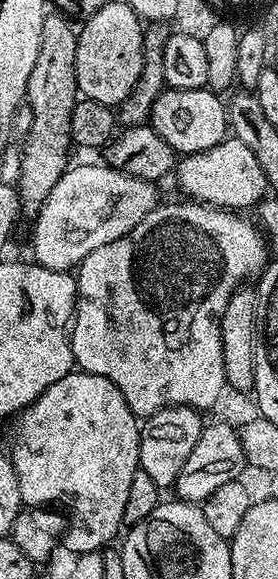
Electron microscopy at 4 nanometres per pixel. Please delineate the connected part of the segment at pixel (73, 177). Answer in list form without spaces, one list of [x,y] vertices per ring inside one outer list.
[[[106,164],[72,165],[61,180],[53,184],[53,192],[49,192],[45,204],[41,204],[39,213],[34,215],[30,257],[36,266],[50,270],[70,271],[78,267],[89,252],[97,252],[97,248],[105,248],[105,244],[113,244],[113,240],[137,228],[137,224],[160,205],[159,188],[154,182],[146,182]]]

